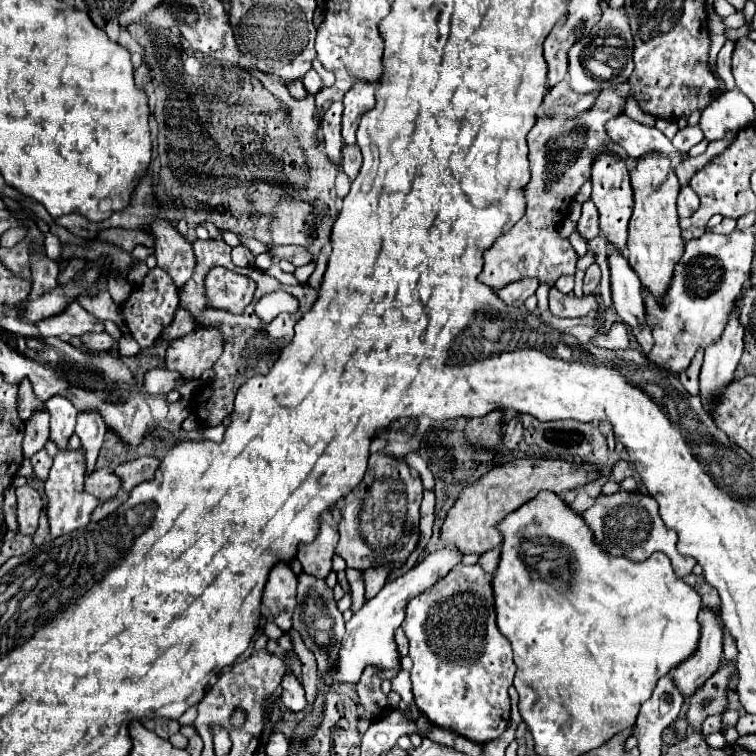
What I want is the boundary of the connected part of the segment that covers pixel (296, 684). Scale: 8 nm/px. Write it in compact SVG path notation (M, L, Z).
M288 672L284 674L282 682L280 682L280 688L282 688L282 694L280 694L280 700L282 704L292 710L292 712L302 712L306 708L306 698L304 698L304 688L300 684L300 680Z

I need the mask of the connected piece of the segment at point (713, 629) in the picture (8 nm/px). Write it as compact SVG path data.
M704 606L700 610L700 626L702 626L702 638L698 642L698 650L682 662L674 672L674 682L688 698L694 694L702 682L706 682L722 664L722 638L724 638L724 626L722 618L718 618L718 610L712 610Z

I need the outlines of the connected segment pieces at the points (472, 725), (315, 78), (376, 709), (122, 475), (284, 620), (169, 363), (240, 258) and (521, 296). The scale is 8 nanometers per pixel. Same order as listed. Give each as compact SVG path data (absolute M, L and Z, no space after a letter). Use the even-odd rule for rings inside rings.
M458 564L408 604L402 624L414 660L410 674L418 710L434 726L454 730L478 744L496 740L508 728L508 688L516 672L512 646L496 626L490 584L492 576L478 564Z
M310 70L310 74L304 74L302 76L302 84L304 84L304 88L310 94L316 94L318 90L322 90L322 80L320 80L320 76L314 70Z
M366 668L360 682L356 684L356 692L360 696L360 706L364 706L364 714L360 716L358 730L366 732L372 718L378 718L382 712L388 710L388 700L386 694L380 690L380 678L376 676L380 670L376 668Z
M144 456L144 458L130 460L130 462L126 462L126 464L116 466L114 474L120 478L122 490L130 492L134 486L138 486L138 484L148 482L150 478L154 478L154 472L156 472L158 464L160 464L158 458L154 458L154 456Z
M276 562L264 586L262 604L270 610L274 624L288 632L292 628L292 614L296 606L296 574L286 562Z
M196 330L170 344L166 352L166 368L178 370L180 374L184 374L184 378L198 380L204 374L204 370L210 370L214 366L220 352L222 352L222 336L218 330Z
M236 246L236 248L232 248L232 260L236 266L252 266L254 254L244 246Z
M524 278L524 280L518 280L518 282L514 282L514 284L508 284L508 286L500 288L500 290L498 290L498 296L500 296L502 302L506 302L508 306L518 308L518 306L524 304L524 300L526 300L528 296L532 296L532 294L536 292L536 288L538 288L538 280L536 280L536 278Z

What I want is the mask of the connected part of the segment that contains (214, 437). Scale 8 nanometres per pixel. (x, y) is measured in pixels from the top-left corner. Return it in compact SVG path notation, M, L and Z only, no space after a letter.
M218 424L218 426L210 426L210 428L204 428L204 438L208 438L208 440L212 440L212 442L222 442L224 440L224 432L226 432L226 428L224 428L224 424Z

